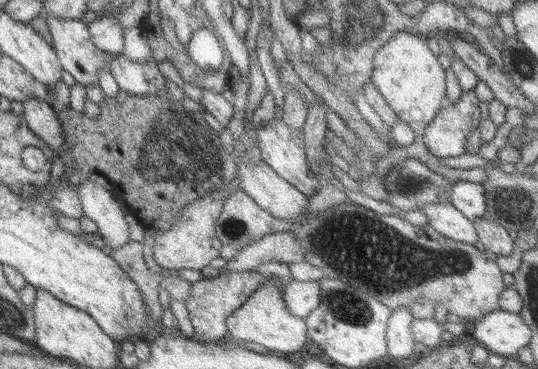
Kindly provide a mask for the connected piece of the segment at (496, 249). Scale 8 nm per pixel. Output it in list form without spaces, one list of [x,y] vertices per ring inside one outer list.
[[[484,217],[472,221],[479,243],[484,249],[495,255],[509,255],[514,243],[504,227],[497,222],[486,220]]]

